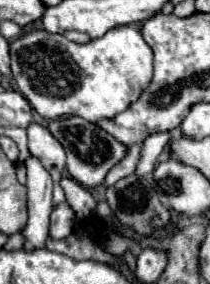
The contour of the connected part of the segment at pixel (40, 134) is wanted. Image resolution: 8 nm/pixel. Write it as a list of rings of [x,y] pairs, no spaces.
[[[31,123],[31,127],[27,127],[27,135],[29,135],[31,155],[41,159],[43,167],[51,173],[51,177],[55,181],[53,203],[65,201],[65,193],[59,185],[63,171],[65,171],[65,149],[63,149],[63,145],[51,135],[51,131],[47,127],[41,127],[37,123]]]

